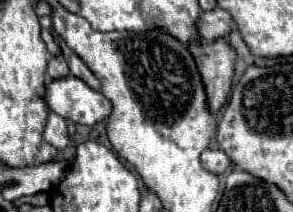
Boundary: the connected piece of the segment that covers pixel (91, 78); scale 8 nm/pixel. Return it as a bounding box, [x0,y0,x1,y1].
[69,55,101,89]

